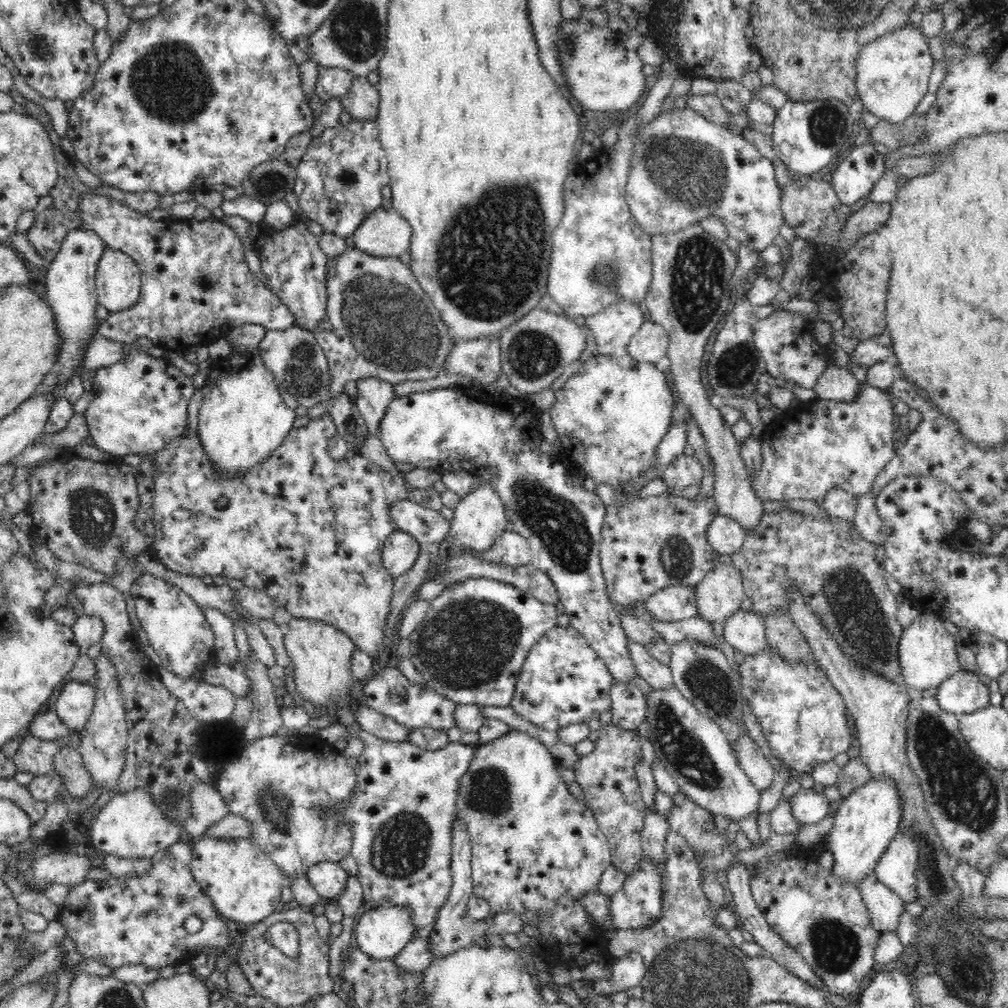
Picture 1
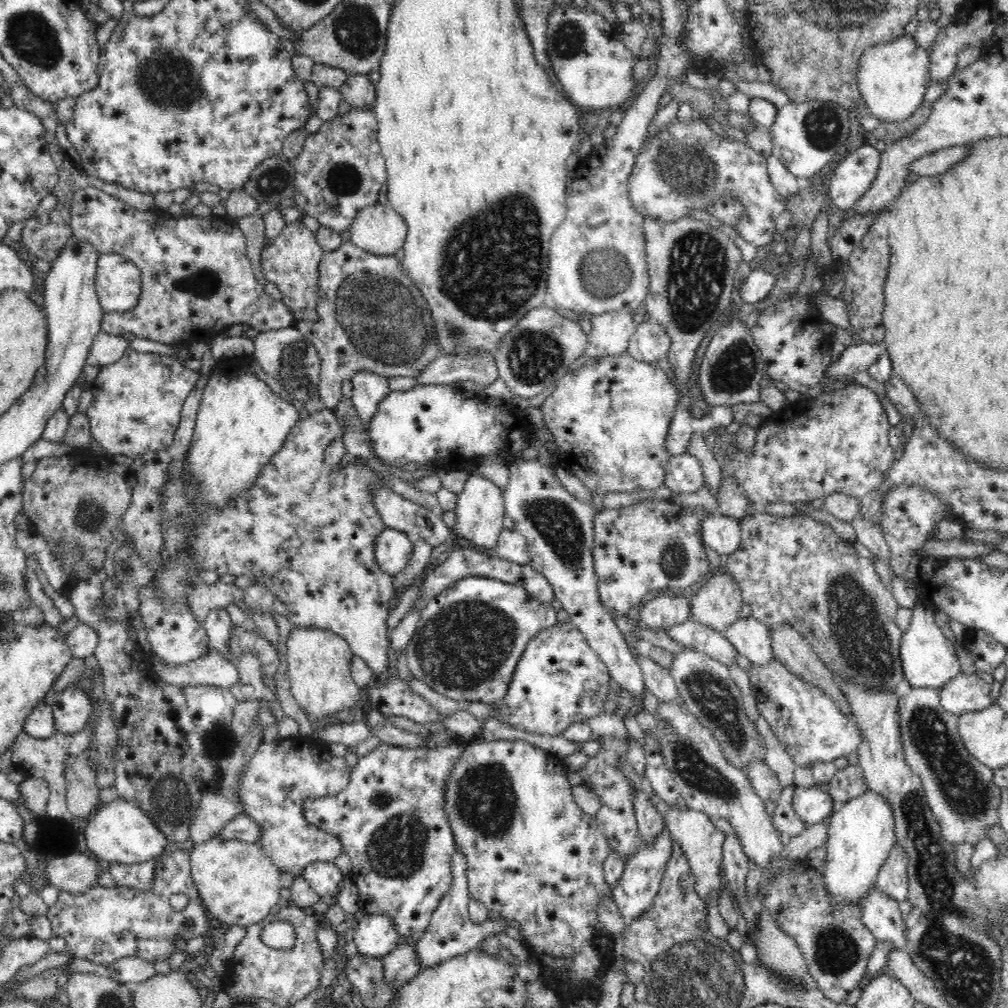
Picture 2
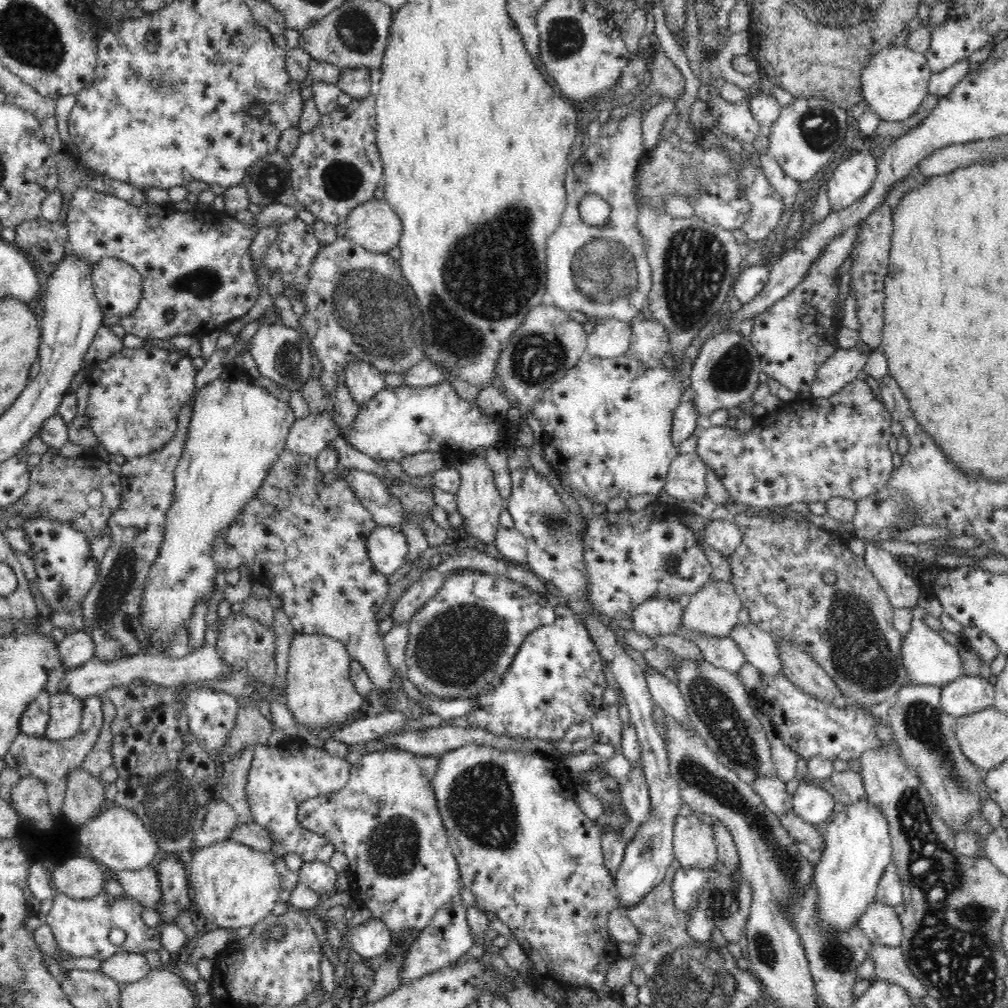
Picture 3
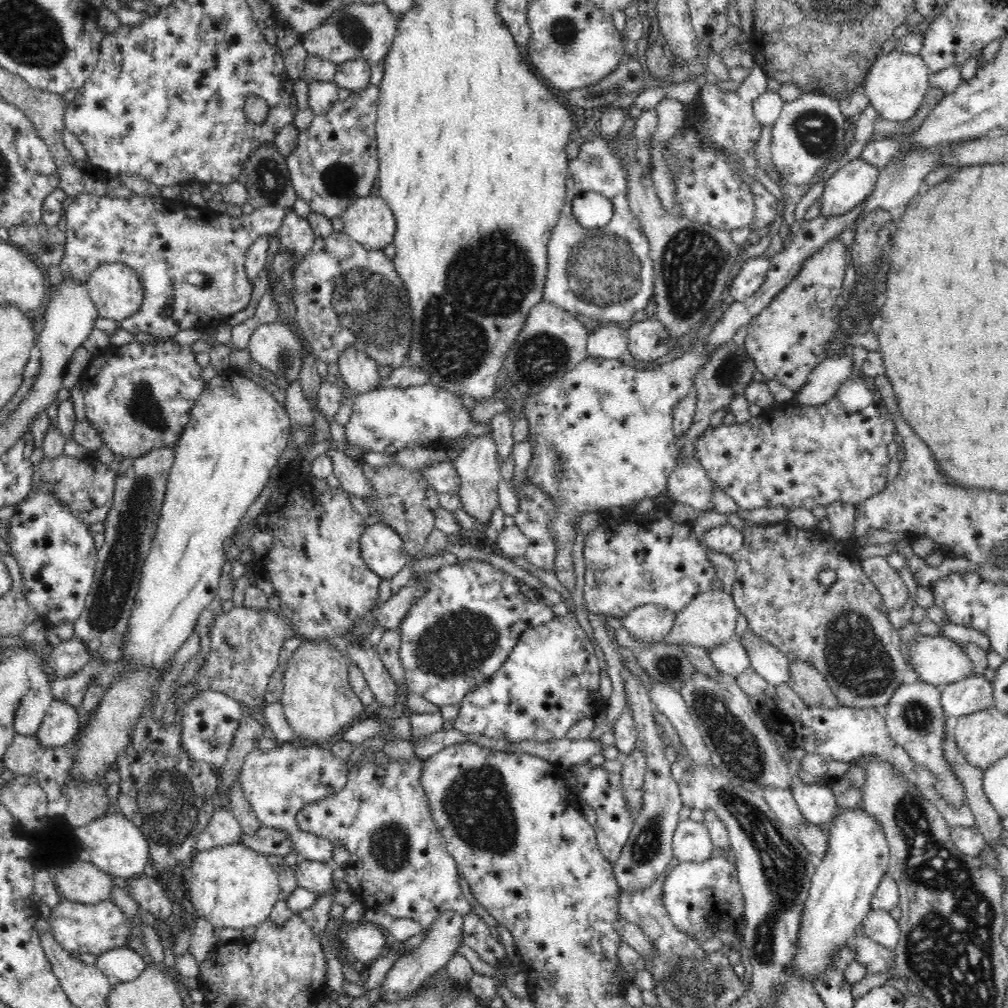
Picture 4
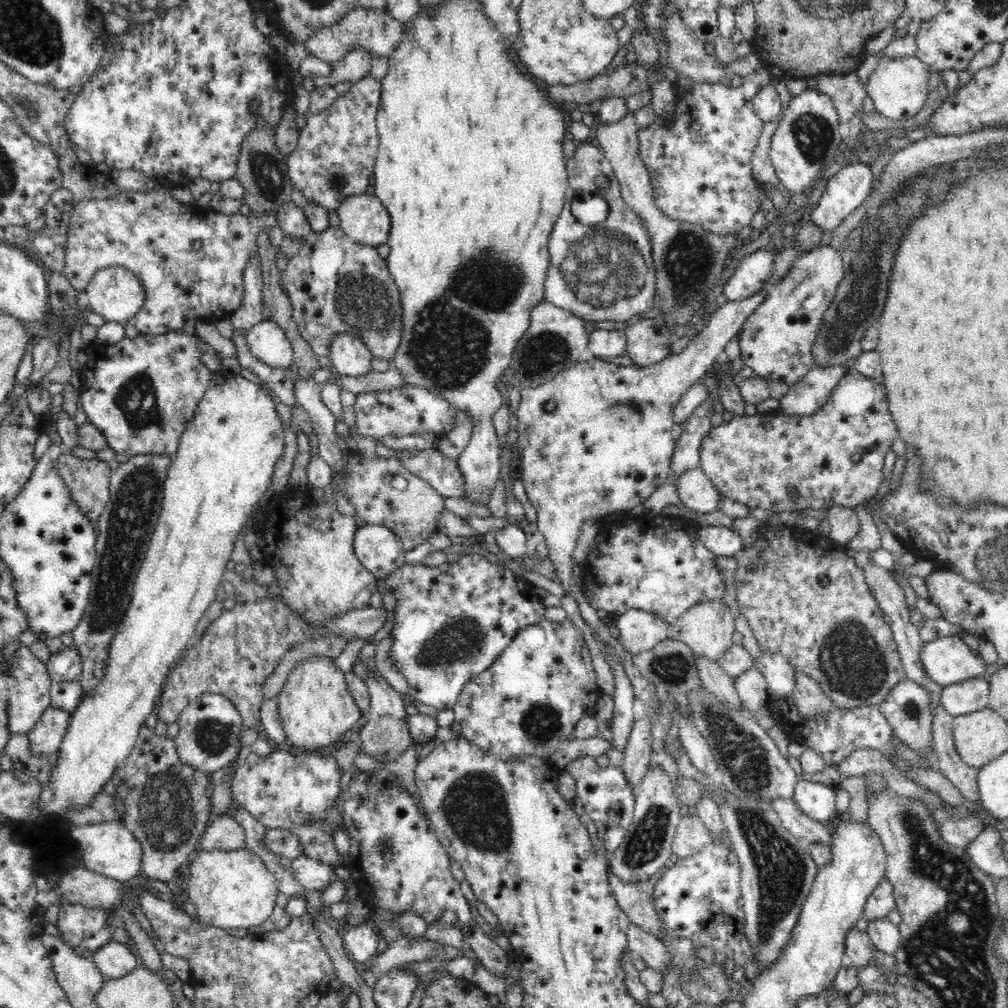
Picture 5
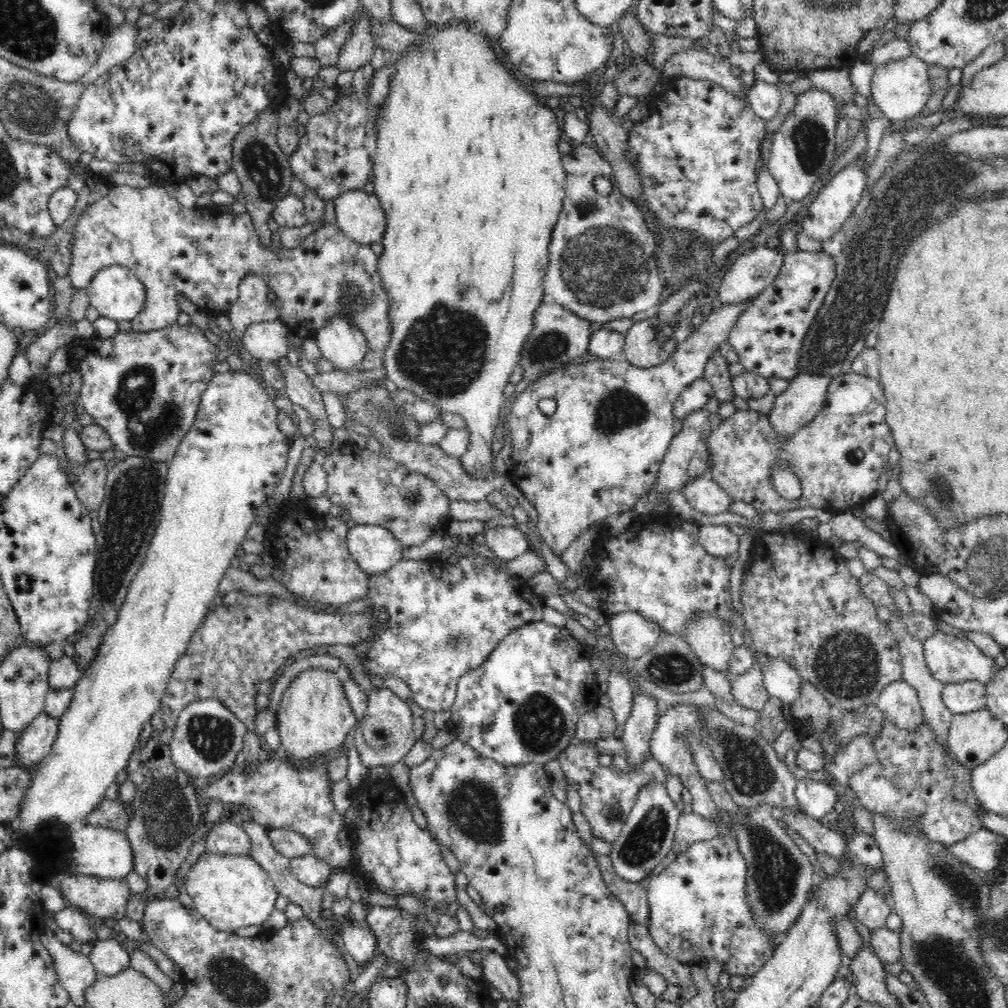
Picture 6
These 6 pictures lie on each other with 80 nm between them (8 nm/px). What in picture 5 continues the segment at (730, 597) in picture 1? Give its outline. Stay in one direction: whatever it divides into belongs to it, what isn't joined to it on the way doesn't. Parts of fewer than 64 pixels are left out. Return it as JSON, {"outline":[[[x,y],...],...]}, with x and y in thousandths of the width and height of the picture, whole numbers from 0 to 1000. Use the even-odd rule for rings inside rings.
{"outline":[[[705,594],[691,597],[677,609],[665,621],[664,631],[667,634],[679,636],[688,645],[688,649],[712,657],[716,653],[716,649],[726,641],[728,625],[728,613],[720,598],[716,594]]]}

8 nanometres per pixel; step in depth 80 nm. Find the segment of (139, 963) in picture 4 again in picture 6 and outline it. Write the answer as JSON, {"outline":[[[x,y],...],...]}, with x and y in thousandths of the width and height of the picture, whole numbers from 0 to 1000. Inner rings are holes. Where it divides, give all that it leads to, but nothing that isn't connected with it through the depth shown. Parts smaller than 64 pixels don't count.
{"outline":[[[116,931],[107,933],[97,932],[91,937],[88,951],[97,967],[113,968],[119,966],[121,962],[129,960],[129,947],[130,945],[127,945],[121,939],[121,936]]]}

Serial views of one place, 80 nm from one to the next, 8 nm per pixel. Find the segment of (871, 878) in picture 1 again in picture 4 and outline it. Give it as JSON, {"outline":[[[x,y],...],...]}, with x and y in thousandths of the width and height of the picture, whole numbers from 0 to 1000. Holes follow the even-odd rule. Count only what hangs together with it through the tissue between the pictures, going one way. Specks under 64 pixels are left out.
{"outline":[[[863,903],[858,909],[854,925],[877,940],[888,942],[892,936],[893,920],[881,903]]]}

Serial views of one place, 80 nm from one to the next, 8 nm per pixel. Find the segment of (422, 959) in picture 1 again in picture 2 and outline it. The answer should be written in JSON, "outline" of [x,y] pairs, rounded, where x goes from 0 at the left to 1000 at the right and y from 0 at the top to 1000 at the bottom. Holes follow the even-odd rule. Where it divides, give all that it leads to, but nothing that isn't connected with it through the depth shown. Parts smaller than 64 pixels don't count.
{"outline":[[[412,936],[396,938],[388,945],[377,950],[381,957],[381,972],[384,978],[399,978],[416,964],[419,957],[412,943]]]}

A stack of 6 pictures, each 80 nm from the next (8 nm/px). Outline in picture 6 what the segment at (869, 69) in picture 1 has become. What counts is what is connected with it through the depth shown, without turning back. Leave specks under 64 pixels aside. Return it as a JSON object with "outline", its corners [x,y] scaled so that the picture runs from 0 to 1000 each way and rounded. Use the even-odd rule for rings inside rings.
{"outline":[[[904,54],[899,58],[873,63],[868,67],[864,81],[865,99],[884,121],[908,119],[919,105],[924,93],[922,63],[910,56]]]}

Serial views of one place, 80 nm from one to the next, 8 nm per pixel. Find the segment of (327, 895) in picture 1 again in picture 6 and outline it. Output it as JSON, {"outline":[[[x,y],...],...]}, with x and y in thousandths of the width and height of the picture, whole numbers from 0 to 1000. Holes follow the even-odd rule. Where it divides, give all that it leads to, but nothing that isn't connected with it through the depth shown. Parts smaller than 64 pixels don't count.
{"outline":[[[312,847],[289,852],[287,862],[292,870],[312,882],[321,879],[331,865],[330,860]]]}

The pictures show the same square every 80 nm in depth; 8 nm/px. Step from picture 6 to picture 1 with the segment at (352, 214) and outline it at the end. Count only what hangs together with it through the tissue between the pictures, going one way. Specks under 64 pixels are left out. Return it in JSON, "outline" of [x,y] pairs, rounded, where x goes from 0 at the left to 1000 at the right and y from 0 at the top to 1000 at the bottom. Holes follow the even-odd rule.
{"outline":[[[377,204],[367,210],[357,225],[351,230],[352,246],[367,254],[397,255],[399,250],[407,250],[409,244],[409,226],[407,222],[390,206],[386,208]]]}

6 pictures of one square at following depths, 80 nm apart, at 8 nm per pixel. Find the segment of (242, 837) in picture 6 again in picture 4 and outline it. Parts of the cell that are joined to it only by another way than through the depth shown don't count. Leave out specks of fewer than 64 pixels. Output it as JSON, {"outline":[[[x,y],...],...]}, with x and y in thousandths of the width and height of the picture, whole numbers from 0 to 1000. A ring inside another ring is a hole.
{"outline":[[[216,797],[205,821],[196,829],[193,841],[201,844],[224,837],[236,837],[240,829],[239,818],[224,797]]]}

